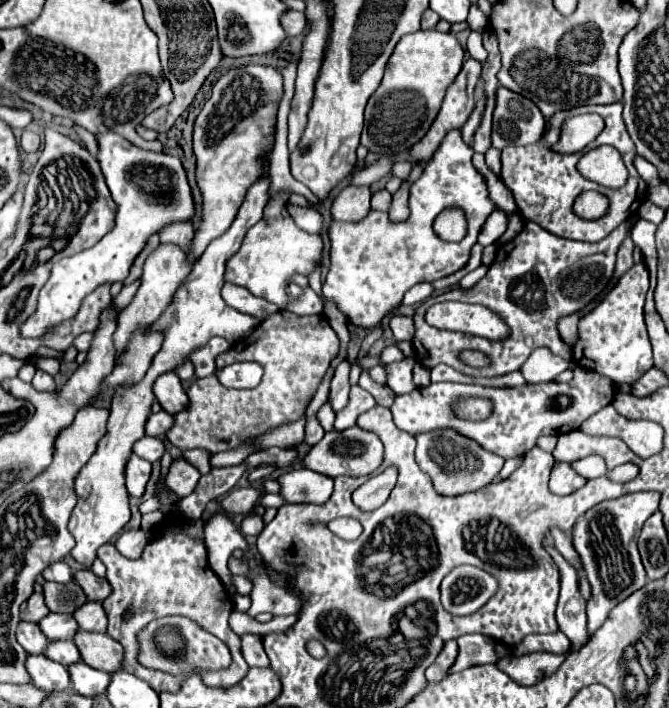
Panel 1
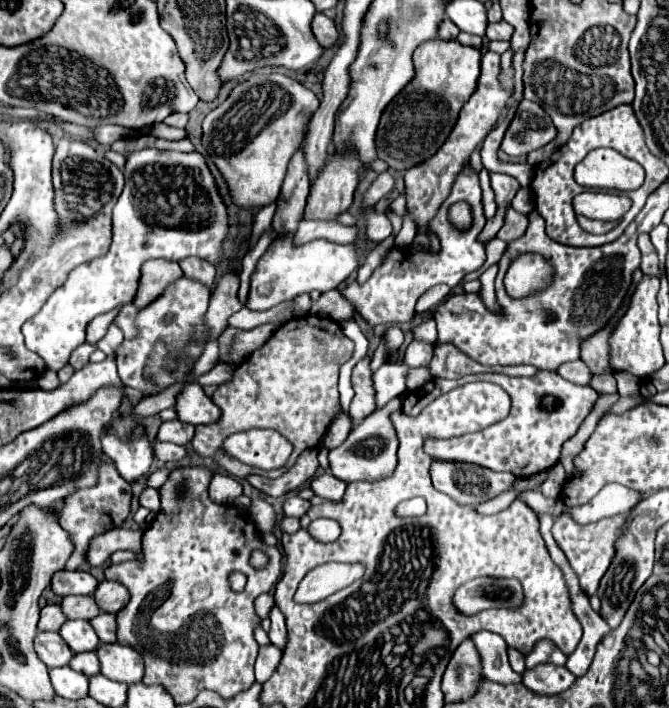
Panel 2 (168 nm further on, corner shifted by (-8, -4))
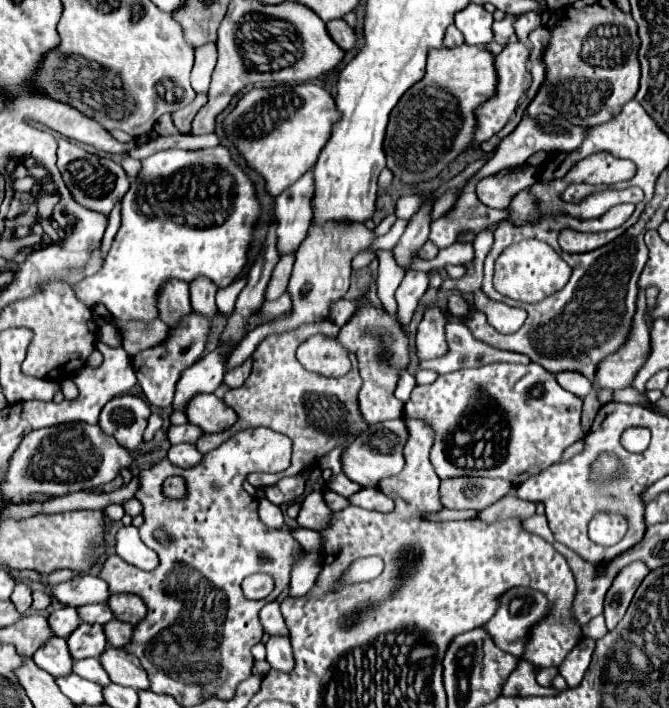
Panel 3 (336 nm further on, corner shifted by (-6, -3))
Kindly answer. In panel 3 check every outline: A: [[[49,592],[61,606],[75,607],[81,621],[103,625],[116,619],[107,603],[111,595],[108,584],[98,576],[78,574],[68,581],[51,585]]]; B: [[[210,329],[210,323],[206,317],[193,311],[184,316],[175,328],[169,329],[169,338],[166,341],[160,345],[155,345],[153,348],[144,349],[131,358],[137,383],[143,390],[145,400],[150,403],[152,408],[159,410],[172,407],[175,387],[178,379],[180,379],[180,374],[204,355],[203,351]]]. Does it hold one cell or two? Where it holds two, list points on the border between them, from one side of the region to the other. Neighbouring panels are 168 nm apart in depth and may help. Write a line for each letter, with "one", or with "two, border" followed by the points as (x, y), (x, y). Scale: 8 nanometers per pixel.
A: two, border (106, 603), (85, 603), (77, 609)
B: one

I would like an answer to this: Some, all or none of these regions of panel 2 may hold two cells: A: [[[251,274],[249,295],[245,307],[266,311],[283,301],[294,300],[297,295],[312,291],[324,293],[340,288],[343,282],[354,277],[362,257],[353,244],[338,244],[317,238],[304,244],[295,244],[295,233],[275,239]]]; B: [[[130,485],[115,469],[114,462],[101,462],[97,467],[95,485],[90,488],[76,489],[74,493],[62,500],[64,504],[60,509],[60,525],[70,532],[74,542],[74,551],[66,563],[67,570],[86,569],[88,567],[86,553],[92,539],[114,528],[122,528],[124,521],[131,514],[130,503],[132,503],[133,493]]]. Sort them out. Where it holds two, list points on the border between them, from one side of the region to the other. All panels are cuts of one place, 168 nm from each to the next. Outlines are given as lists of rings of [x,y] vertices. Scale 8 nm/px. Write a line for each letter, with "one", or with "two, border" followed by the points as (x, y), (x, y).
A: one
B: one

